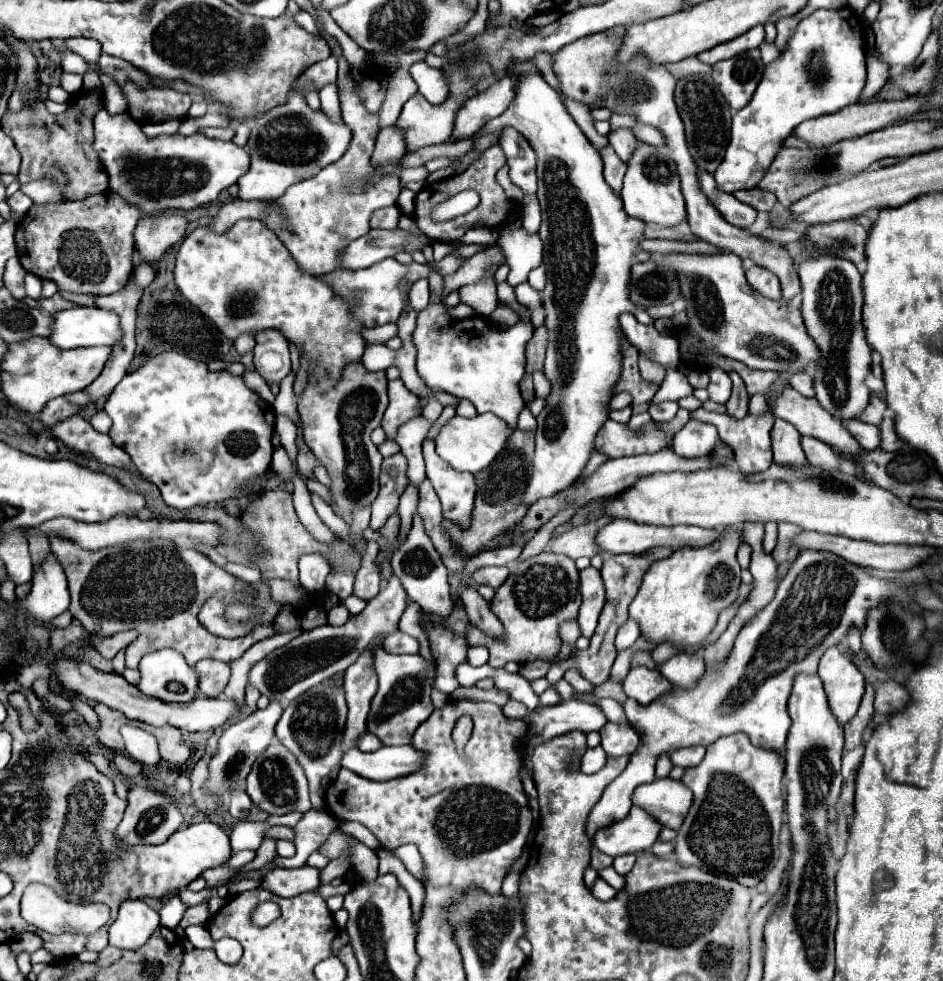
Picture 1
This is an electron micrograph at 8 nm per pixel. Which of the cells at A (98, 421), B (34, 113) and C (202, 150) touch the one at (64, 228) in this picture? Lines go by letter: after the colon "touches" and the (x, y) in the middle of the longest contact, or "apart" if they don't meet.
A: apart
B: touches (85, 197)
C: touches (126, 200)

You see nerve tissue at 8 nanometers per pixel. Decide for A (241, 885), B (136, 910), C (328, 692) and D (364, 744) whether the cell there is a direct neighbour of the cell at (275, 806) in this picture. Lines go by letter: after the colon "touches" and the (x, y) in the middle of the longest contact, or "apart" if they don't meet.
A: apart
B: apart
C: touches (299, 765)
D: apart

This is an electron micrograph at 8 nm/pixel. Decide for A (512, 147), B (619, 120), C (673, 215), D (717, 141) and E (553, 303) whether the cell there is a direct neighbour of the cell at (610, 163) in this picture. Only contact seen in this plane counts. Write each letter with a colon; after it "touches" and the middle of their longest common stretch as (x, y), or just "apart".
A: apart
B: apart
C: touches (623, 177)
D: apart
E: touches (603, 173)

